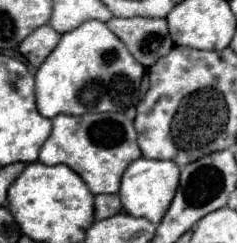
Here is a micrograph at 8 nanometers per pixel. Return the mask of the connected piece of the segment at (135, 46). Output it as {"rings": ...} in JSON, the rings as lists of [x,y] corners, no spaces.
{"rings":[[[113,17],[107,21],[107,27],[125,43],[129,53],[143,67],[151,67],[159,57],[167,55],[173,49],[173,41],[165,19]]]}

